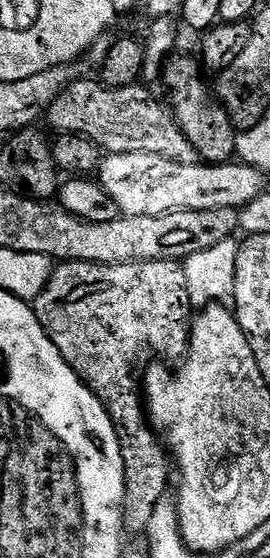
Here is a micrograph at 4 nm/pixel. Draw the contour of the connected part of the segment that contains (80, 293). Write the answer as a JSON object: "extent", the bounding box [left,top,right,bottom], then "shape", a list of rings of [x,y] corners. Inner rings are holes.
{"extent":[33,261,193,534],"shape":[[[65,261],[52,273],[49,283],[45,287],[45,291],[41,291],[39,298],[34,301],[33,308],[37,319],[41,323],[41,327],[47,332],[49,339],[53,339],[57,351],[61,351],[65,363],[69,363],[69,367],[73,367],[75,374],[91,388],[95,398],[107,408],[107,413],[111,417],[111,422],[115,424],[115,430],[119,436],[121,455],[125,459],[125,483],[127,486],[125,487],[125,503],[123,504],[123,527],[128,534],[146,534],[149,527],[149,519],[153,519],[153,507],[157,507],[157,503],[161,503],[161,499],[168,496],[167,476],[170,473],[172,476],[173,465],[169,460],[169,453],[165,448],[164,442],[160,440],[155,430],[151,428],[148,418],[145,416],[145,401],[141,396],[141,381],[140,378],[139,381],[135,378],[135,361],[142,359],[143,352],[147,348],[151,348],[155,353],[160,353],[164,357],[160,358],[167,363],[172,363],[171,361],[179,363],[186,358],[187,350],[191,344],[193,306],[191,304],[191,296],[189,295],[189,283],[187,282],[183,265],[178,261],[130,261],[124,265],[94,265],[93,263],[85,263],[84,261]]]}

